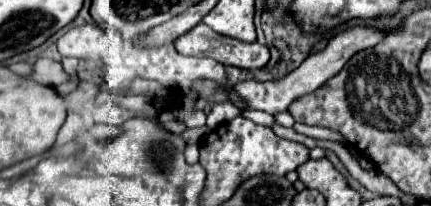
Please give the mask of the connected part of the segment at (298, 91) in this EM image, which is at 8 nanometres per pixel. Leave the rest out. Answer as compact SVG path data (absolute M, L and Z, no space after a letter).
M355 24L355 26L351 26L351 28L347 28L347 30L335 34L333 38L329 40L329 46L327 46L323 52L309 56L299 68L295 68L293 72L285 74L283 78L271 80L271 82L243 80L243 82L237 82L237 84L233 86L233 92L241 98L241 102L243 102L245 108L249 108L249 110L263 110L263 112L269 112L269 114L273 114L273 116L279 114L279 112L287 112L289 106L291 106L291 102L295 102L295 98L301 98L303 94L309 94L309 92L317 90L319 86L323 86L323 82L327 82L331 76L335 76L355 52L379 44L387 34L389 34L389 30L383 30L383 28Z

